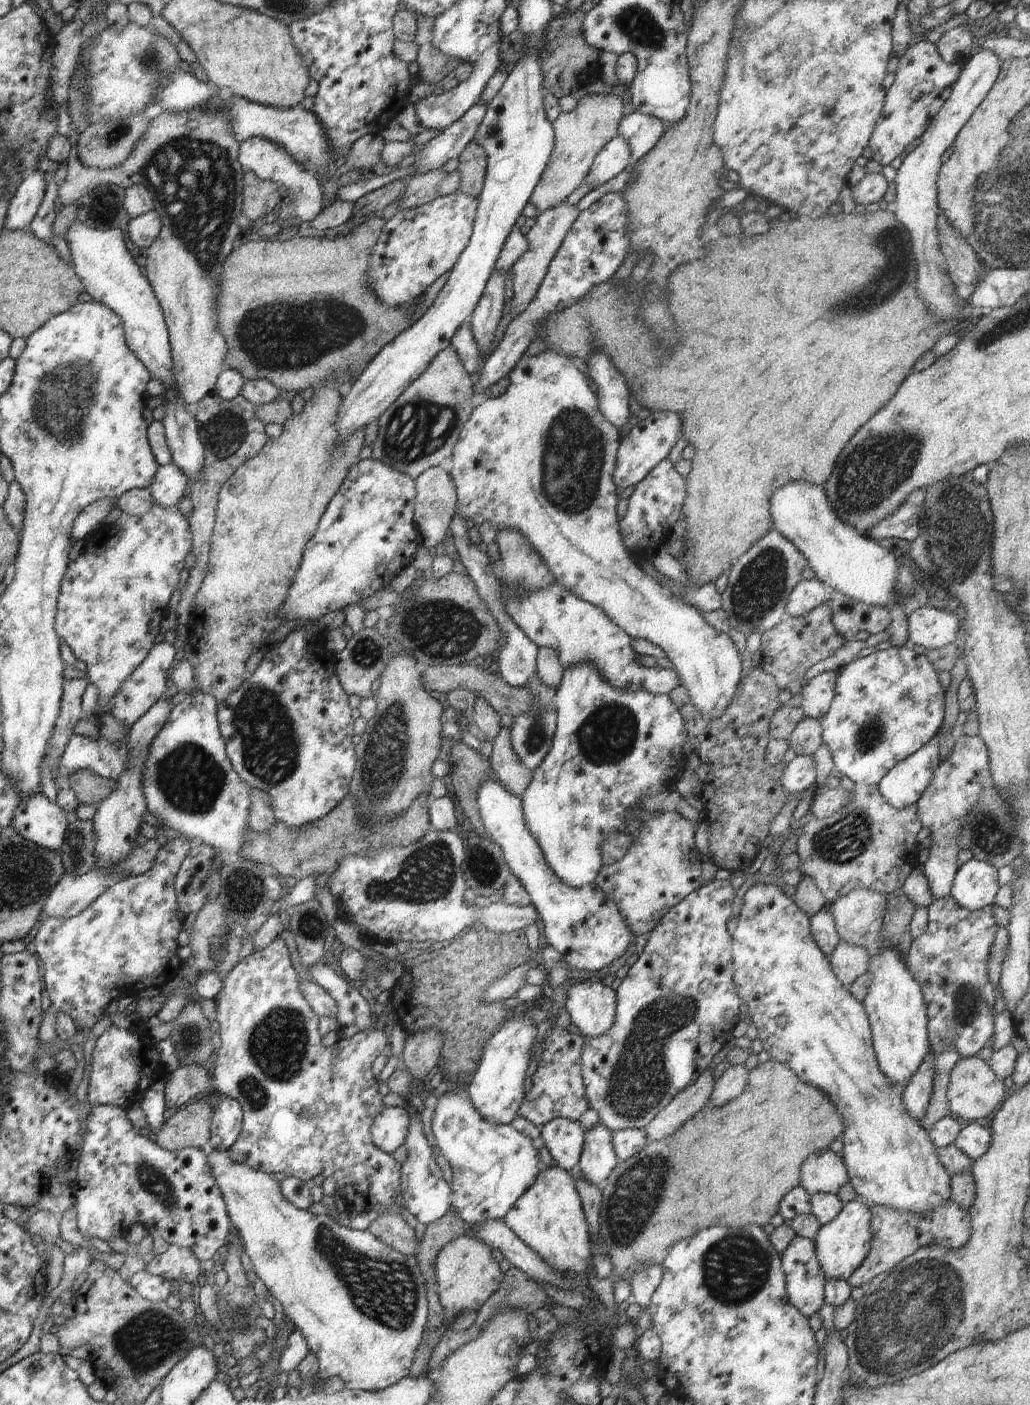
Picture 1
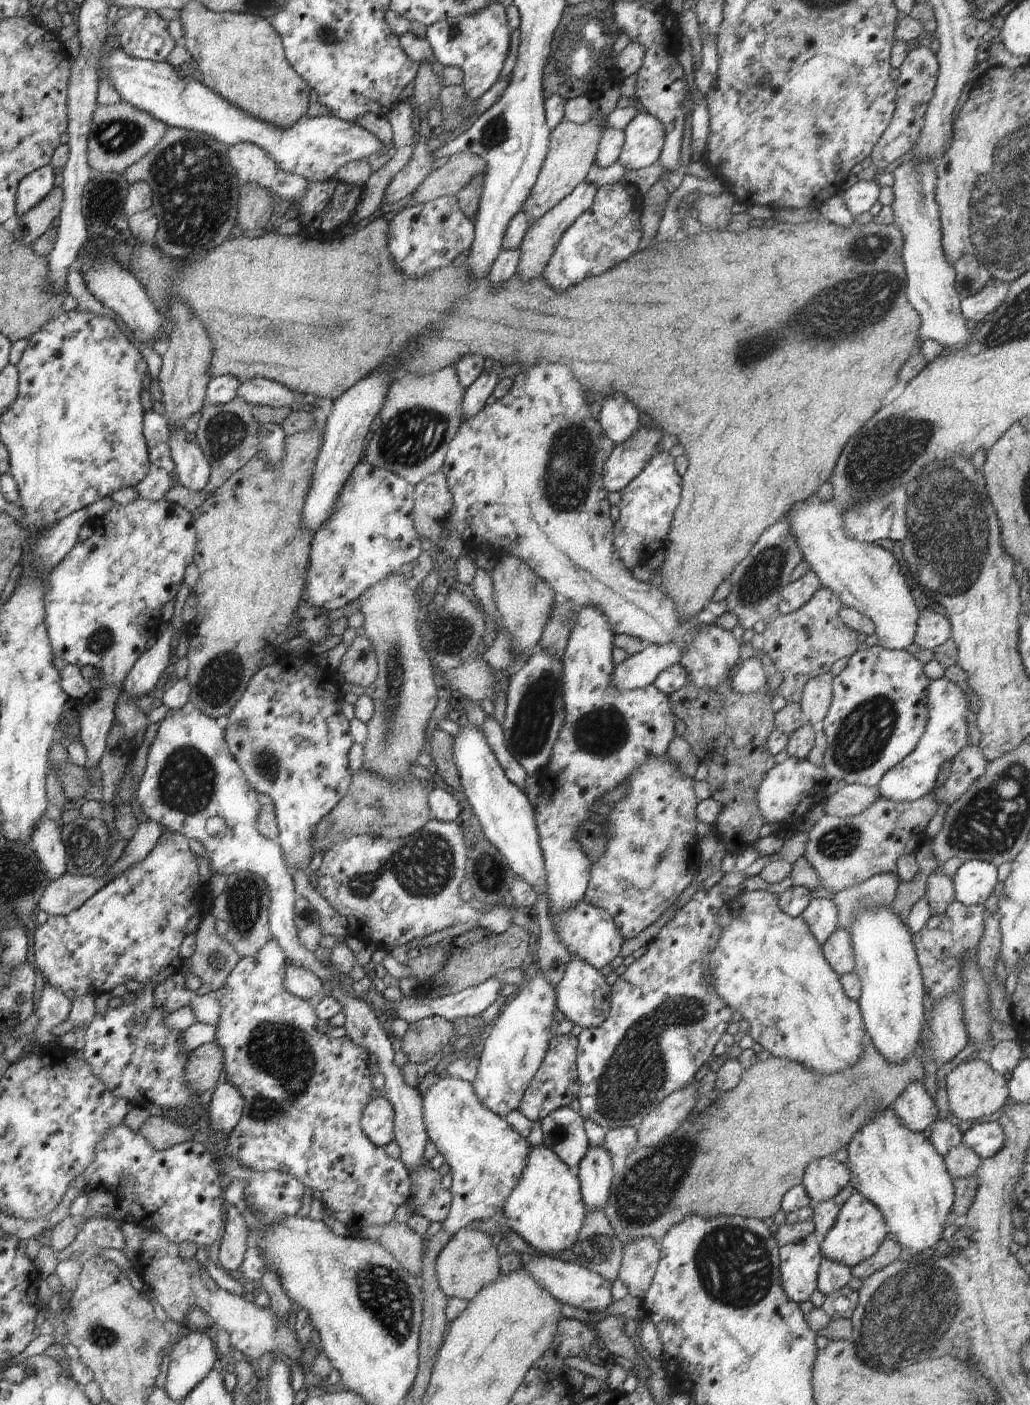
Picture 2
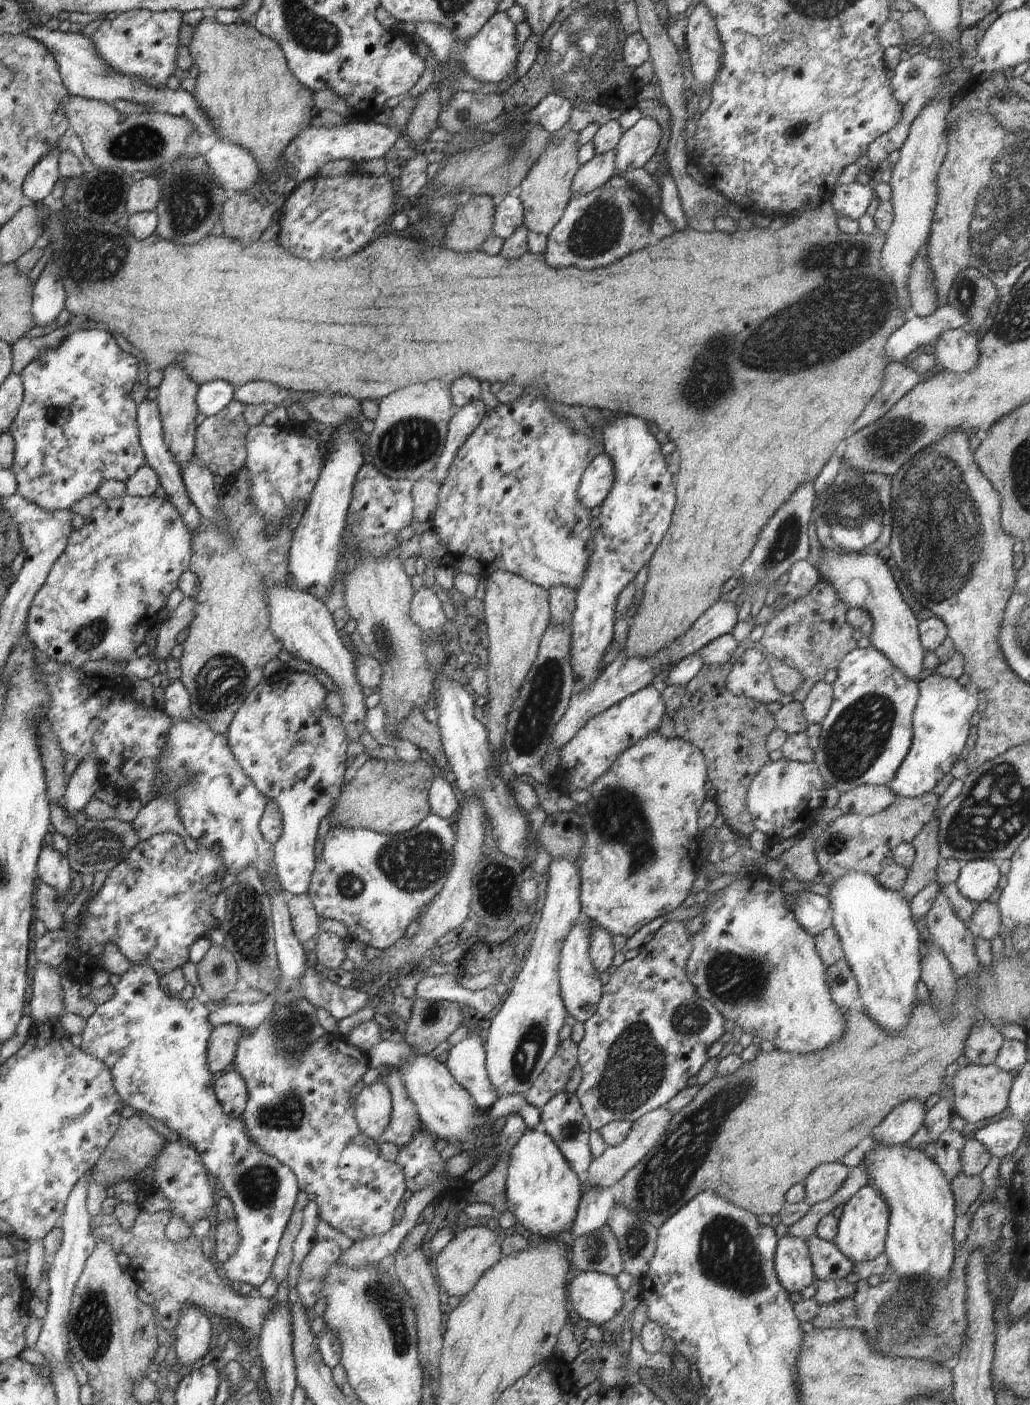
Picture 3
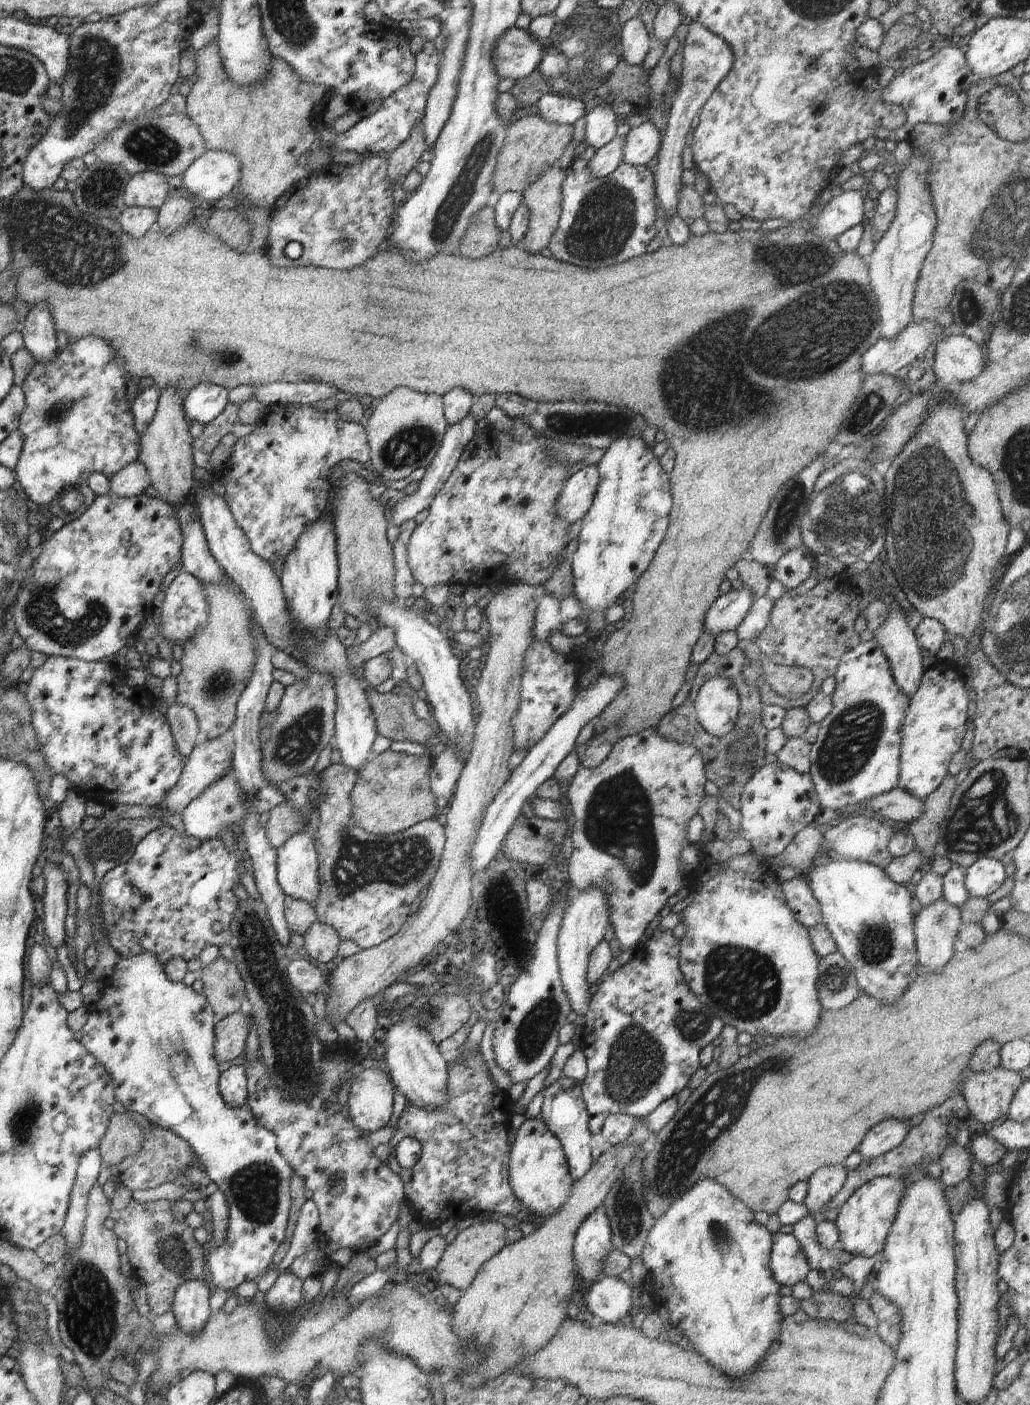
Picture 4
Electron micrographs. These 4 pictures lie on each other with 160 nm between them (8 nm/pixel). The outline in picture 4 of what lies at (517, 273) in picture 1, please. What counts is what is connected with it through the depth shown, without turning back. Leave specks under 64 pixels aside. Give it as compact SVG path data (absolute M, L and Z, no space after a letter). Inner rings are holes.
M625 130L598 149L594 158L588 161L588 171L595 178L603 178L615 172L623 163L623 150L626 140Z

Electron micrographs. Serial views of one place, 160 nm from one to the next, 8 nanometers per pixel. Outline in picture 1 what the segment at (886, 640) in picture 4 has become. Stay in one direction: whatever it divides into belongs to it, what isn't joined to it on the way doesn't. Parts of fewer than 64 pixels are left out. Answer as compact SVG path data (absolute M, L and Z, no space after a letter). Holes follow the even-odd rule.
M804 481L782 485L772 495L769 511L772 528L796 545L818 580L858 602L886 607L891 612L891 623L887 629L892 634L891 642L896 647L905 646L909 640L908 615L897 604L889 604L899 575L898 555L841 521L821 485Z

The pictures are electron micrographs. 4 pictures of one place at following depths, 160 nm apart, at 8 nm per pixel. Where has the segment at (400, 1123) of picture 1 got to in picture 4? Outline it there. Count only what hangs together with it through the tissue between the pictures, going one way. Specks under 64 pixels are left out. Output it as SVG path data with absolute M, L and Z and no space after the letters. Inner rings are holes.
M366 1068L356 1074L348 1094L350 1119L362 1133L385 1128L393 1113L395 1086L380 1068Z

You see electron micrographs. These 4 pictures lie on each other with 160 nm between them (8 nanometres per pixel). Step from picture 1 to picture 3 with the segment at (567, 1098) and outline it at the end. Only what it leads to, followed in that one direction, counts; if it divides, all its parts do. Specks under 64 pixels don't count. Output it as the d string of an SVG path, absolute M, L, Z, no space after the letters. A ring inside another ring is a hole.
M571 1039L560 1042L556 1054L548 1062L544 1072L532 1084L524 1096L528 1104L542 1109L552 1096L557 1096L558 1092L565 1091L565 1085L570 1080L570 1074L577 1066L577 1044Z

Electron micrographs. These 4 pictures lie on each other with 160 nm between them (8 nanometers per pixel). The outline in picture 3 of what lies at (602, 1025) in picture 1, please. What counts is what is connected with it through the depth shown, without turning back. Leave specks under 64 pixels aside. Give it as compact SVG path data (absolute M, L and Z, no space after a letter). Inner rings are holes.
M583 917L564 938L559 961L559 988L568 1015L584 1023L592 1018L602 997L602 984L590 959L590 936L595 923Z

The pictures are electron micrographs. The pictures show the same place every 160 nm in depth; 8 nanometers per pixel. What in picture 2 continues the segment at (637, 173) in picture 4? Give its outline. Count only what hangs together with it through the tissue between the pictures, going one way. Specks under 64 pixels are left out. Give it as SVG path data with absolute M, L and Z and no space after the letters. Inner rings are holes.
M621 184L599 188L592 206L582 216L578 216L576 222L560 236L543 271L546 284L556 290L566 290L590 275L604 274L606 270L635 254L641 242L643 228L639 201L637 195L628 193Z

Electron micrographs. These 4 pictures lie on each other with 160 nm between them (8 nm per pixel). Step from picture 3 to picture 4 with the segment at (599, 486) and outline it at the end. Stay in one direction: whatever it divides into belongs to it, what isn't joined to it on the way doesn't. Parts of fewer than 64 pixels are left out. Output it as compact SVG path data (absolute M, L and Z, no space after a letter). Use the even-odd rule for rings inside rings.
M585 466L569 476L556 500L556 516L570 525L584 518L592 507L597 487L596 466Z

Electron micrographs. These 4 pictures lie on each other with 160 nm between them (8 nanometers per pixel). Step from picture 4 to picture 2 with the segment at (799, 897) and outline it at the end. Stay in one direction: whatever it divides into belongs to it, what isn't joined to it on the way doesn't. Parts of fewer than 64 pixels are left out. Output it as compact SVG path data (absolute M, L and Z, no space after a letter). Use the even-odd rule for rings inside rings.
M812 898L802 914L802 920L820 945L839 928L838 910L835 902L828 898Z

